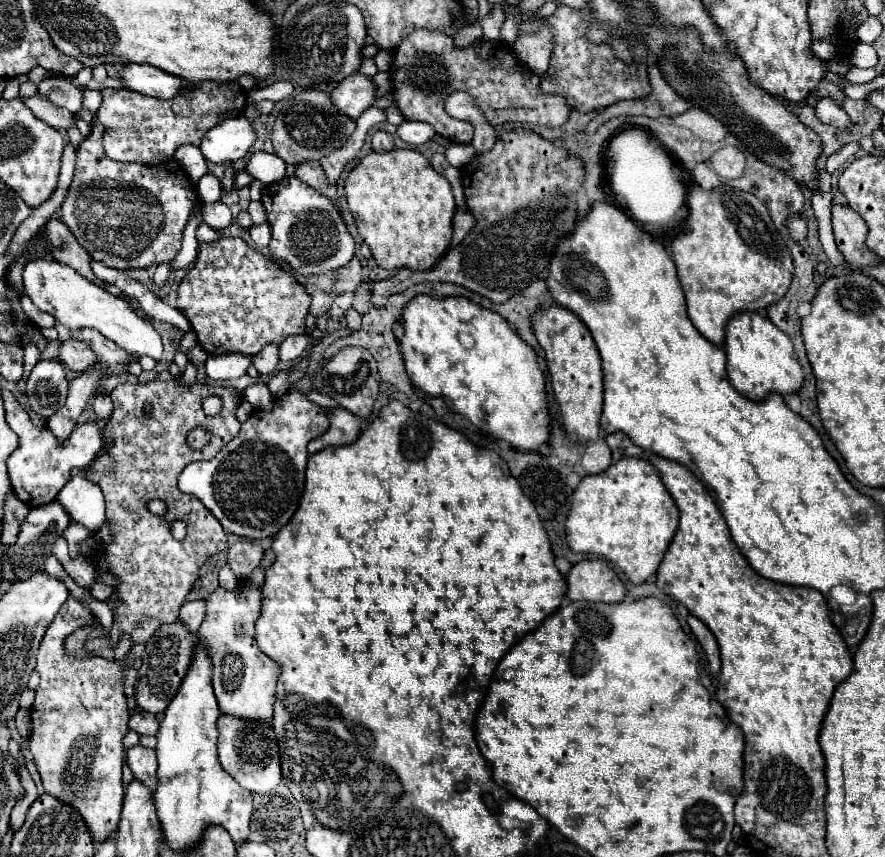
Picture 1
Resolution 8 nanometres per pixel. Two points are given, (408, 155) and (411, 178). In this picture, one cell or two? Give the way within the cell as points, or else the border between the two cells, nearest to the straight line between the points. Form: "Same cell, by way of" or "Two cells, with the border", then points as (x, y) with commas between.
Same cell, by way of (412, 166)

